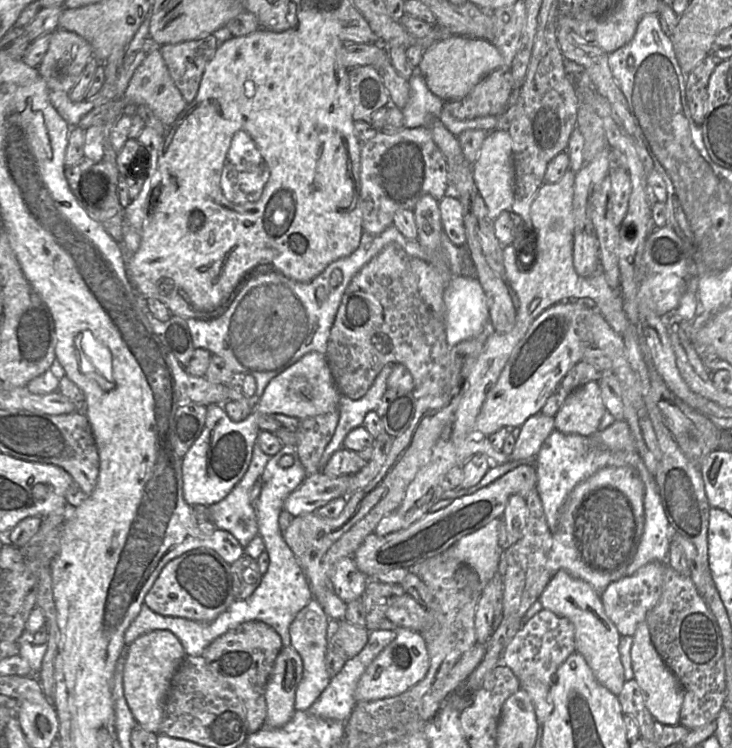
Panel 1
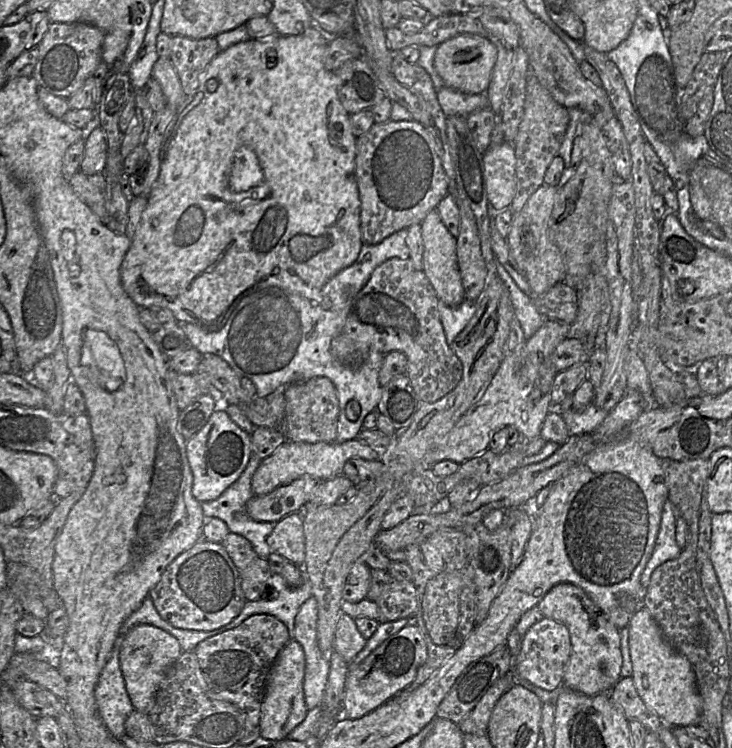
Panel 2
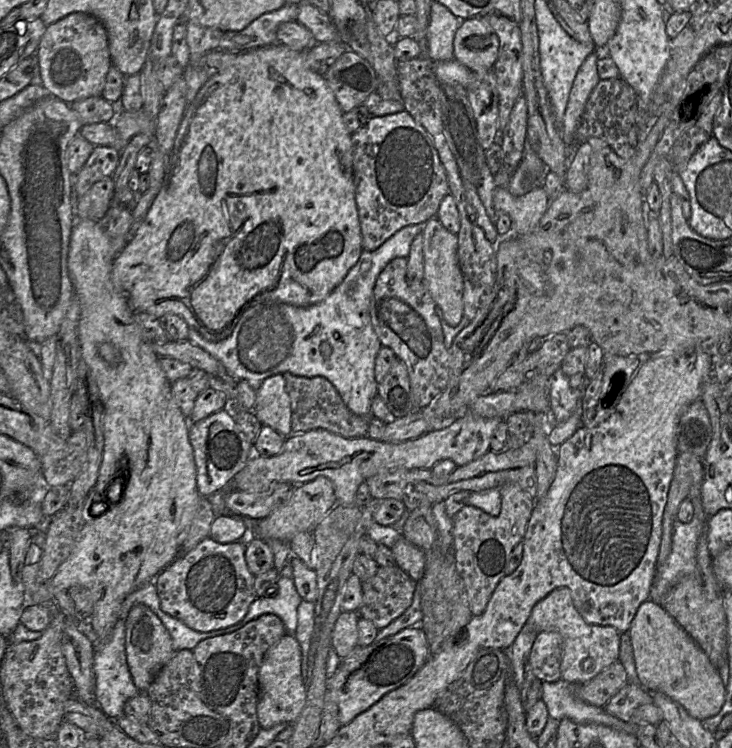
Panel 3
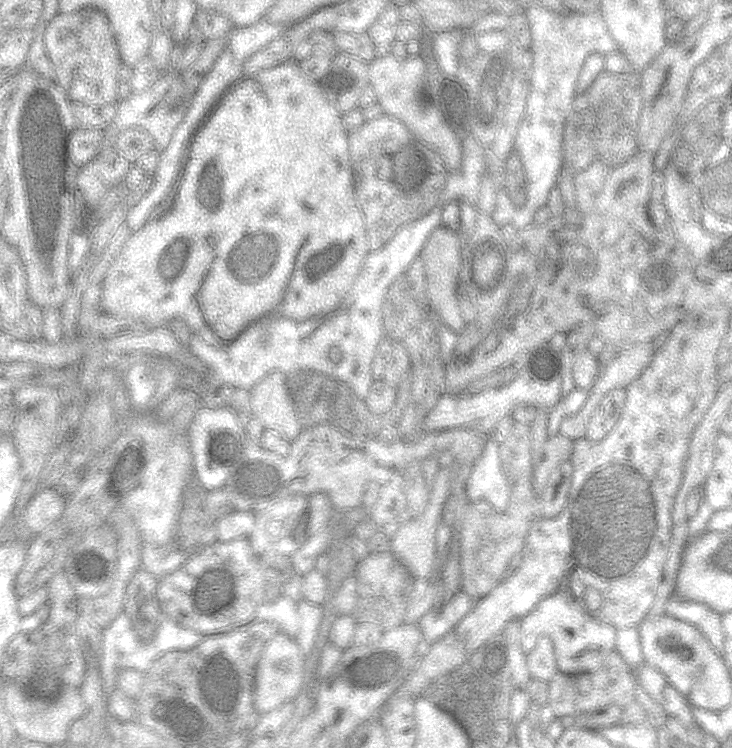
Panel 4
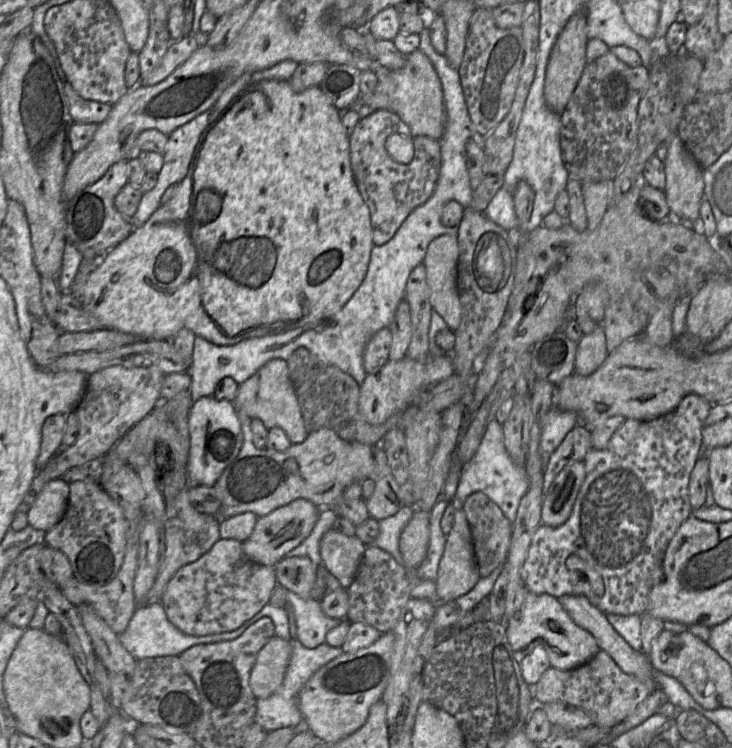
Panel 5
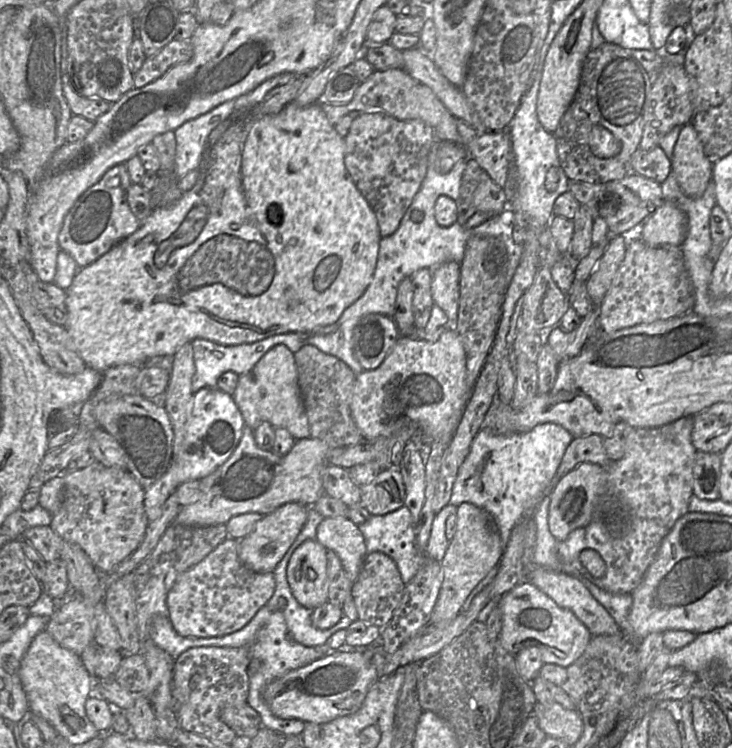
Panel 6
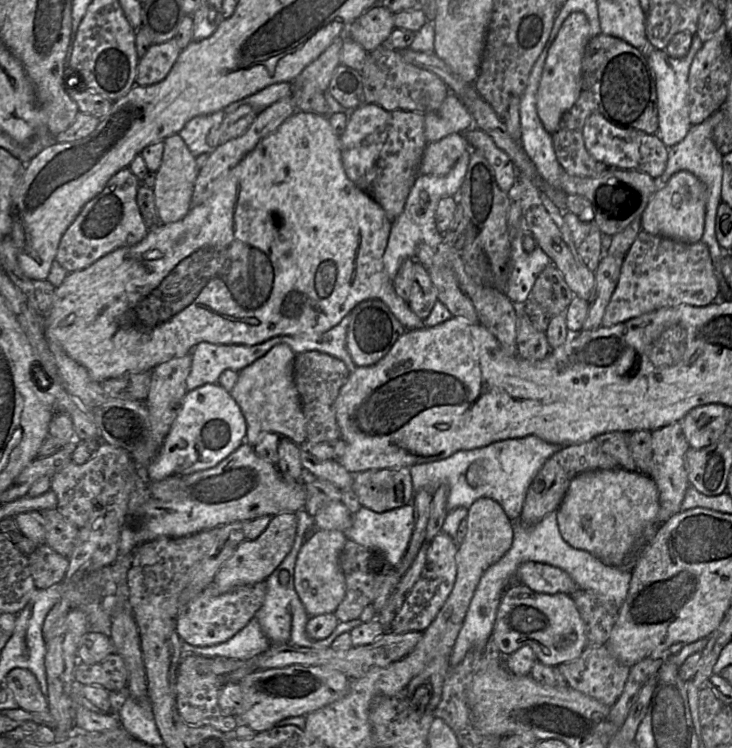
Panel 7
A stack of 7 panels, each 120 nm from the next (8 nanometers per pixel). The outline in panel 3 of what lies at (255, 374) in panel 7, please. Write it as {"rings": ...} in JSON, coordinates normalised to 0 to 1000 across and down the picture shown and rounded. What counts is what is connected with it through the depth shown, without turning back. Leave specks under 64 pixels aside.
{"rings":[[[387,500],[359,508],[350,524],[346,551],[358,568],[370,571],[389,586],[399,582],[398,537]]]}

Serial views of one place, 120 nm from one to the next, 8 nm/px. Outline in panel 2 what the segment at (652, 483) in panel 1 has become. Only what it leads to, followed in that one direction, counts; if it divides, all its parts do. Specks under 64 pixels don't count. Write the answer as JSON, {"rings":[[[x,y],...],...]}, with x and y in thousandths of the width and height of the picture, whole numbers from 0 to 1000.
{"rings":[[[910,668],[891,742],[876,767],[876,782],[881,787],[887,782],[892,763],[904,753],[925,746],[932,738],[922,719],[925,690],[926,686],[918,672]]]}

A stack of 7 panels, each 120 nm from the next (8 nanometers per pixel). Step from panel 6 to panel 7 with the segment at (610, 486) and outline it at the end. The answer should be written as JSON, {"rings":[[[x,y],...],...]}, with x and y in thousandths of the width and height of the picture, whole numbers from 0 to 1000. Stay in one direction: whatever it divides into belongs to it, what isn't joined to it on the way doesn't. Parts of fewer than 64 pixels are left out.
{"rings":[[[929,563],[889,576],[889,595],[892,630],[887,638],[893,642],[900,658],[900,683],[895,697],[880,707],[869,731],[863,733],[851,753],[843,758],[855,763],[865,762],[876,737],[892,721],[902,703],[930,683],[932,670],[939,652],[943,650],[936,616],[936,607],[943,596],[936,587]]]}

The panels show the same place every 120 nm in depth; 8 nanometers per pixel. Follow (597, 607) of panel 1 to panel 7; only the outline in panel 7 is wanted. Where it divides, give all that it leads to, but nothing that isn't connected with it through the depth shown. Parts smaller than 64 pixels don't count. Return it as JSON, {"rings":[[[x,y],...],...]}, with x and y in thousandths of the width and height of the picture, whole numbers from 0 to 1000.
{"rings":[[[712,779],[698,782],[684,798],[671,854],[690,877],[721,862],[734,882],[749,890],[788,881],[802,864],[798,832],[779,795],[736,793]]]}

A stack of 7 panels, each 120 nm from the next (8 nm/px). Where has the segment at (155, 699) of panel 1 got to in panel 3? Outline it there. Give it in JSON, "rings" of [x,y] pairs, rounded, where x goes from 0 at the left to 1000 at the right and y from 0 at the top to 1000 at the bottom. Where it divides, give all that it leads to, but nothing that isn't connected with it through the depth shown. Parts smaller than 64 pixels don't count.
{"rings":[[[195,807],[183,809],[171,829],[171,872],[182,912],[190,925],[201,925],[220,893],[239,869],[231,845],[216,824]]]}

